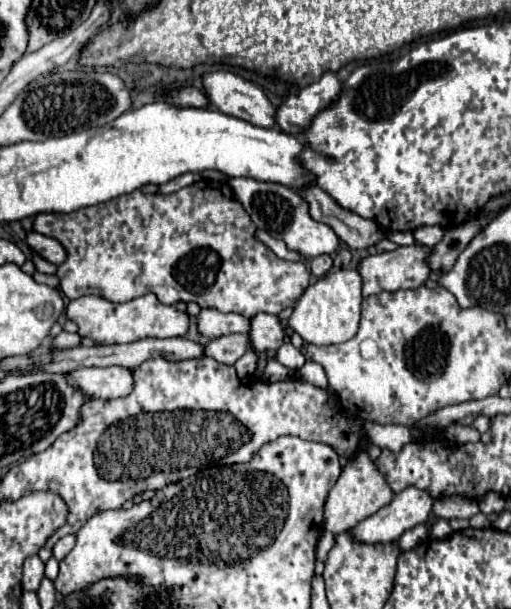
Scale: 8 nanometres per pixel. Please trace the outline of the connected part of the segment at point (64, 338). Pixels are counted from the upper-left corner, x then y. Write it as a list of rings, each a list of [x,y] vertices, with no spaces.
[[[61,331],[53,341],[51,345],[53,347],[59,347],[59,349],[65,349],[65,347],[77,347],[81,341],[81,337],[77,333],[67,333],[67,331]]]

